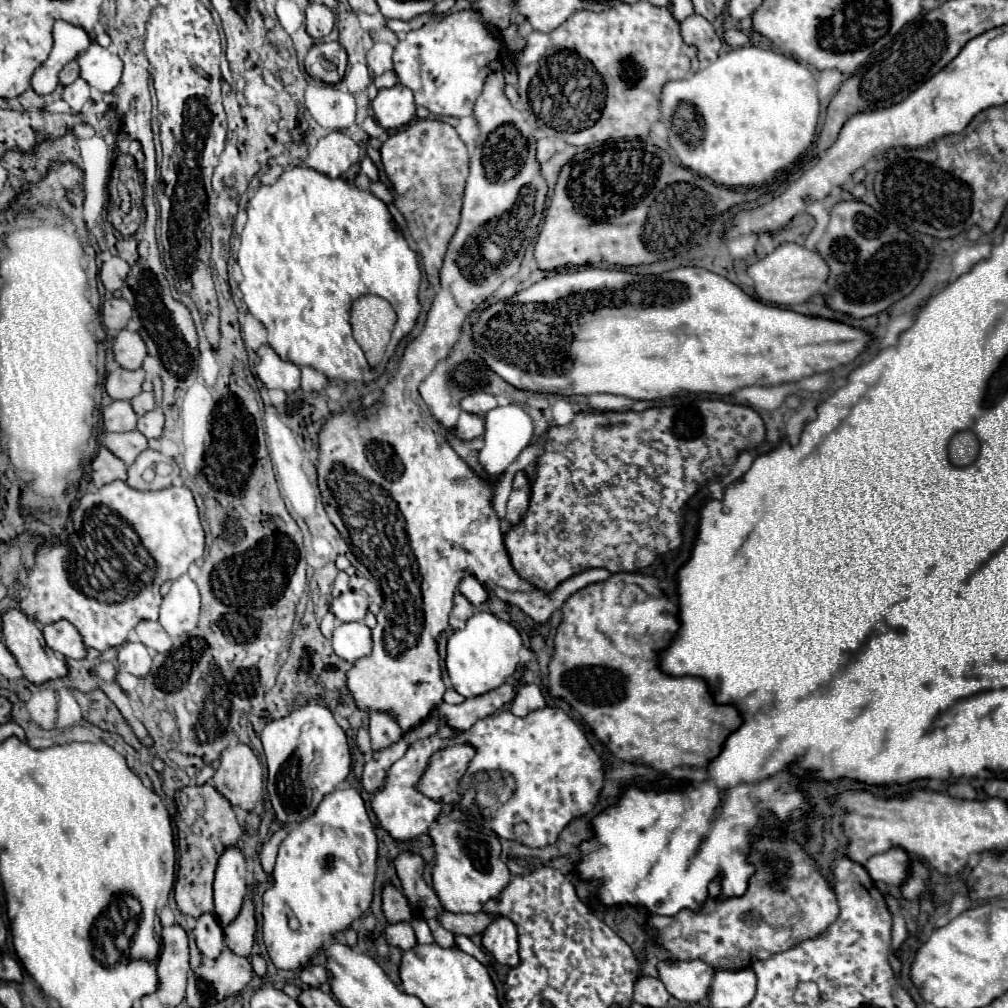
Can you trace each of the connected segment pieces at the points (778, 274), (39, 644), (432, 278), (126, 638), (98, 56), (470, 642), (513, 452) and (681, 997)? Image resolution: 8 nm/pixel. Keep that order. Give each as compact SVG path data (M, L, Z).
M785 243L765 259L749 265L747 275L753 279L755 293L761 301L773 305L795 305L821 291L821 287L825 285L825 277L829 275L829 267L825 265L825 261L821 261L821 257L817 257L815 251L809 251L795 243Z
M9 607L5 613L3 613L3 621L1 621L1 633L3 633L3 643L5 647L11 651L11 655L15 657L17 665L21 667L23 671L23 677L29 679L31 683L35 685L41 685L49 679L57 679L57 677L63 677L67 675L67 665L65 665L65 659L59 657L57 653L53 653L53 649L49 649L45 645L45 639L43 639L43 633L41 629L35 627L33 621L29 621L19 609L13 609Z
M419 119L383 143L381 159L395 189L395 205L407 219L409 231L419 247L427 279L437 287L447 245L459 225L461 199L469 175L467 147L449 123L439 119Z
M113 481L113 483L107 483L91 493L85 493L79 501L77 501L77 507L71 511L71 523L73 523L73 531L69 533L67 539L63 539L61 543L53 543L53 541L47 541L43 545L39 545L37 549L37 555L35 555L35 565L33 569L27 569L27 579L25 579L25 587L27 587L27 597L25 599L19 599L19 609L43 623L43 625L49 625L49 623L55 623L59 619L67 619L69 623L75 625L75 629L79 631L79 635L83 637L83 643L85 647L93 647L97 651L107 651L111 647L117 647L117 656L119 647L126 642L141 643L139 641L139 635L137 635L137 623L143 621L143 619L151 619L155 621L159 617L159 605L161 605L161 593L159 593L159 587L165 583L165 581L173 581L177 577L181 577L183 573L187 573L189 565L195 563L197 559L203 557L203 549L205 549L205 531L201 527L201 521L199 521L199 513L197 513L197 505L195 505L195 499L193 499L193 493L187 489L187 487L167 487L167 489L161 489L161 491L137 491L133 487L129 487L125 481Z
M93 43L85 53L77 57L81 67L81 77L95 89L109 93L119 83L123 73L123 63L119 55L111 53L109 49Z
M487 611L473 613L465 621L465 627L453 631L447 639L445 667L453 683L453 689L467 699L497 689L499 685L505 683L507 677L515 673L519 663L519 655L517 655L519 649L521 649L521 635L511 623Z
M505 405L495 407L485 417L485 433L483 433L483 449L479 451L479 461L487 469L489 475L501 477L503 471L509 467L509 463L519 457L519 453L533 441L533 421L531 417L519 407L519 405Z
M705 961L659 963L659 979L681 1003L699 1003L707 997L715 969Z

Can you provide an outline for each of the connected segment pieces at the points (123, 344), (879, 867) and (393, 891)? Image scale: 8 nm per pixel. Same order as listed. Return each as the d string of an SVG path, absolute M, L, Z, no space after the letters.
M123 329L115 337L113 353L115 353L115 361L123 369L139 369L145 355L147 355L147 349L145 349L145 343L141 341L141 337L137 333Z
M897 847L887 853L873 855L867 861L865 869L873 877L873 881L883 881L887 885L901 885L909 869L909 855Z
M391 883L383 885L381 901L383 901L383 903L381 903L383 915L387 917L389 923L411 921L411 909L409 909L409 903L405 901L405 895L401 893L401 889L397 889L397 887L391 885Z

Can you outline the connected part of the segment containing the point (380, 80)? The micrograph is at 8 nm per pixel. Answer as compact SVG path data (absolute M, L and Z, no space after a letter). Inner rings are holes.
M385 71L385 73L377 75L373 83L375 83L375 87L377 87L377 89L383 89L383 87L393 87L393 85L397 83L397 75L395 75L393 71Z

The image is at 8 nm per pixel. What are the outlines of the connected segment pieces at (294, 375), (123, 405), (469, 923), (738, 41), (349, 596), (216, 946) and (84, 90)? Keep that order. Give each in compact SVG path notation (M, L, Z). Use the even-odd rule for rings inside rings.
M261 345L257 349L255 373L267 389L283 389L285 393L293 393L293 389L299 389L301 383L299 367L281 359L269 345Z
M113 401L103 409L103 427L105 431L133 431L137 425L137 415L129 401Z
M441 911L437 915L439 923L451 931L451 933L461 933L461 935L475 935L475 933L481 933L481 929L485 929L485 925L489 925L489 917L493 915L487 915L487 913L475 913L475 915L455 915L455 913L449 913L449 911Z
M725 31L723 39L731 45L731 47L743 47L743 45L749 45L751 43L751 37L747 33L741 33L741 31Z
M357 591L341 593L339 599L333 601L333 605L331 605L331 613L343 623L363 621L367 611L369 611L369 601L365 595L357 593Z
M203 913L197 919L197 927L193 929L195 939L197 939L197 947L199 951L209 957L209 959L217 959L223 951L223 929L217 923L213 913Z
M77 79L75 83L71 83L71 85L67 85L67 87L63 89L63 99L71 105L71 109L73 109L75 113L79 113L81 107L91 99L89 91L91 91L89 85L87 85L83 79Z

